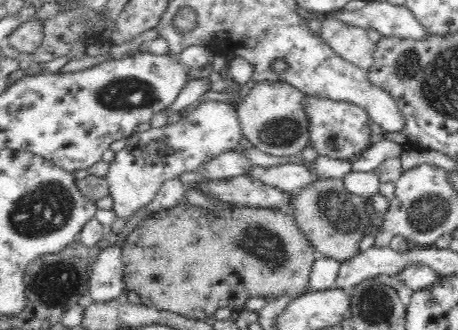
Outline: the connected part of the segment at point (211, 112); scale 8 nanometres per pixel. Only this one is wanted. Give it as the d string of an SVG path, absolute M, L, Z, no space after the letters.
M207 101L197 106L186 118L159 128L134 132L126 147L116 153L106 180L113 198L117 219L129 221L137 211L153 201L155 194L167 179L183 173L196 172L203 163L223 153L233 151L241 141L242 129L236 106L219 101Z

